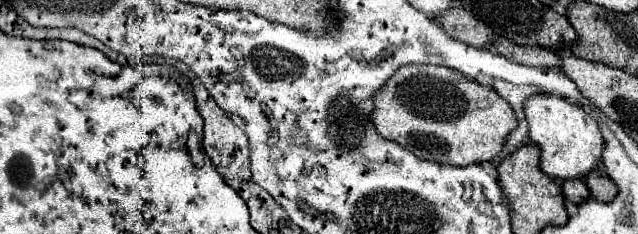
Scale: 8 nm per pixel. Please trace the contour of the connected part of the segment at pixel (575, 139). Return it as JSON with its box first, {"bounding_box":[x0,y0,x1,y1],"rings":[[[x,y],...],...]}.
{"bounding_box":[523,94,603,180],"rings":[[[537,94],[525,100],[523,110],[529,124],[529,136],[541,150],[539,168],[545,174],[557,180],[585,178],[599,164],[603,138],[597,122],[581,106],[571,104],[561,96]]]}

